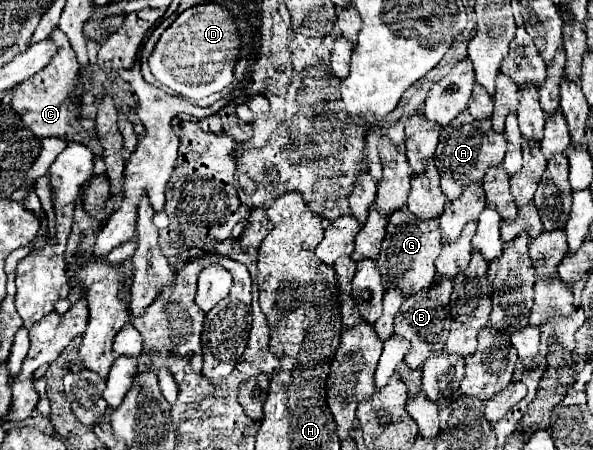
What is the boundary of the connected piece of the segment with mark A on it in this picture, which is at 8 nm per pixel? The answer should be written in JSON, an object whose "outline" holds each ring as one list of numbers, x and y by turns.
{"outline":[[469,110,461,112,461,116,457,116,457,120,453,120,453,124,449,124,449,128,441,128,439,144,435,150,435,162,441,172,441,188,443,188,445,196,449,200,455,200,467,184,481,182,485,172,491,166,501,164,501,160,505,156,505,148,507,148,505,136,493,132,489,118,477,120,469,114]]}

